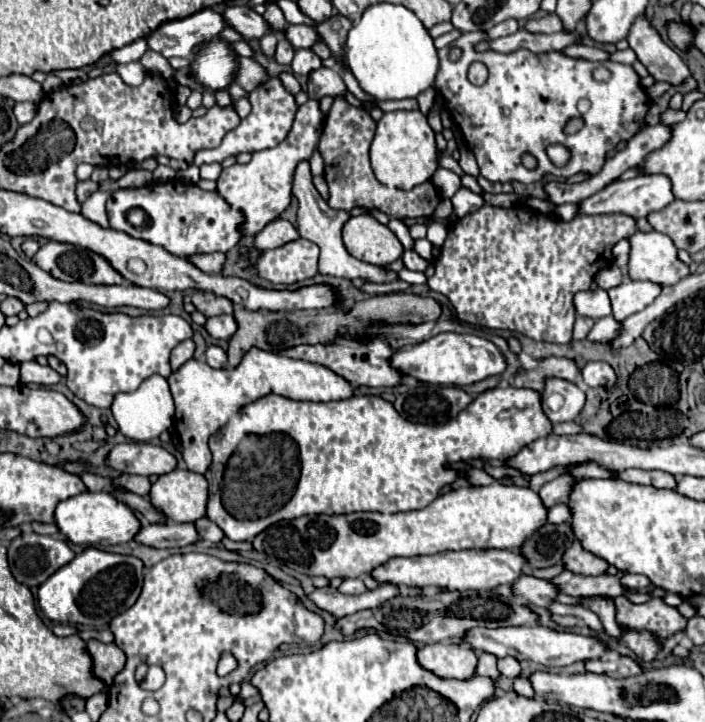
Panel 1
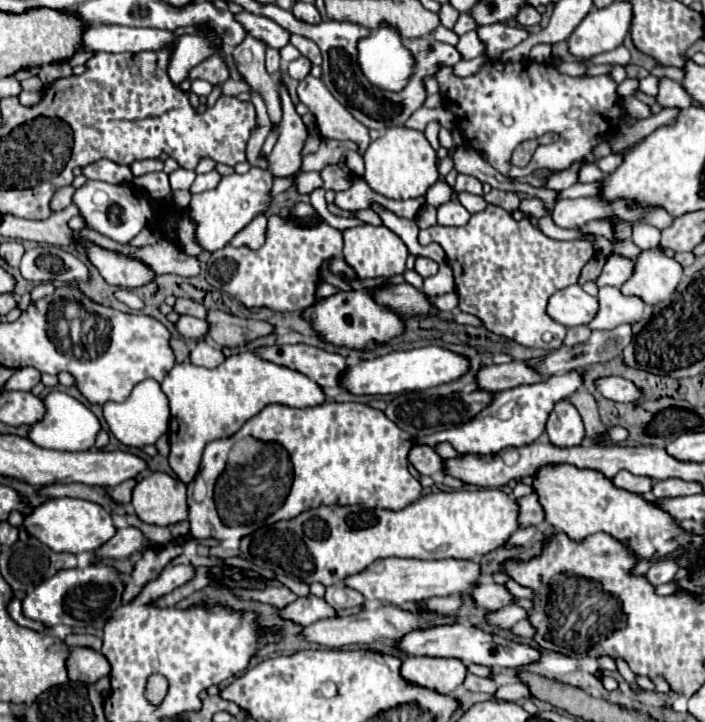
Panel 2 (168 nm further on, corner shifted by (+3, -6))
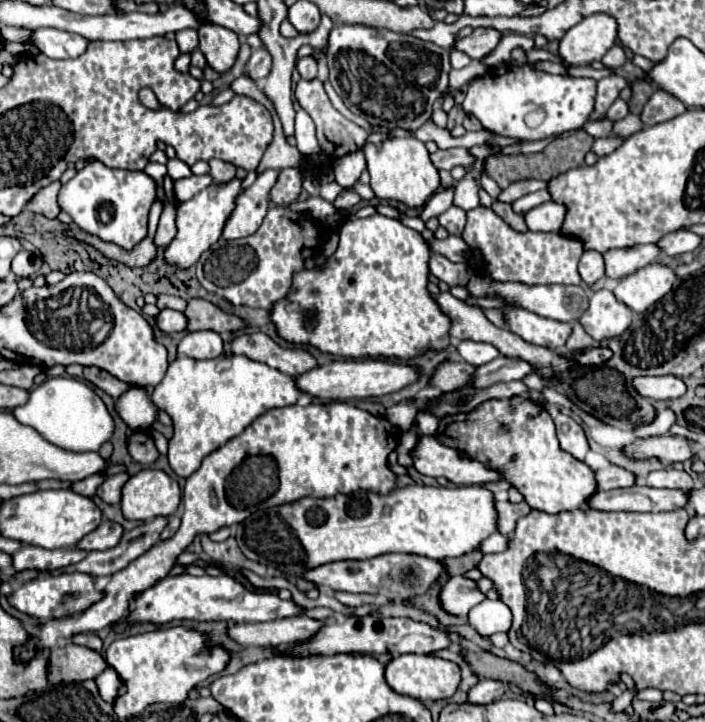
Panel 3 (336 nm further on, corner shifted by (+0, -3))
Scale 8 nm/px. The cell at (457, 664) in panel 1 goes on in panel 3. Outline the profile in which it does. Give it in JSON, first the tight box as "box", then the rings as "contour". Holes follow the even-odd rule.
{"box":[385,654,461,702],"contour":[[[401,654],[385,666],[385,680],[397,694],[411,696],[411,698],[417,698],[421,702],[427,702],[427,700],[451,698],[455,694],[457,686],[459,686],[461,674],[459,674],[459,666],[455,662],[441,660],[441,658],[435,658],[435,656]]]}

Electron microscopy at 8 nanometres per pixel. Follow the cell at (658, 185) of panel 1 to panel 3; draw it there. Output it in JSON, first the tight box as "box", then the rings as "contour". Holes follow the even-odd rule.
{"box":[523,202,565,232],"contour":[[[545,202],[537,208],[531,208],[523,218],[527,228],[533,232],[559,232],[565,218],[565,206]]]}

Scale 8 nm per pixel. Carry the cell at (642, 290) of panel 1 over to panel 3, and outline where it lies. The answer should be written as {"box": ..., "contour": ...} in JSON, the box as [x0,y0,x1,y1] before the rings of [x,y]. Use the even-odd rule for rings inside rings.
{"box":[579,288,633,342],"contour":[[[601,288],[591,296],[589,308],[579,322],[595,342],[601,342],[621,336],[629,328],[631,316],[633,312],[619,302],[611,290]]]}

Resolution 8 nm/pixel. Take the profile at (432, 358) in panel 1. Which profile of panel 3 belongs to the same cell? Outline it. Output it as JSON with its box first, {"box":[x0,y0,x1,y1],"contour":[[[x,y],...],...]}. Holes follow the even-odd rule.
{"box":[295,360,419,400],"contour":[[[333,360],[329,364],[315,366],[313,370],[295,378],[295,386],[321,400],[361,400],[397,392],[417,380],[419,372],[407,364],[391,364],[385,360]]]}

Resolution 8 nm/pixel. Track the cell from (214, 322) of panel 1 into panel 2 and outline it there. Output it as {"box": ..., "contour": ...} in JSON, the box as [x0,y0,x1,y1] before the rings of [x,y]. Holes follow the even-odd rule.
{"box":[176,315,210,339],"contour":[[[182,315],[180,321],[176,323],[176,327],[188,339],[206,337],[206,333],[210,331],[210,325],[206,325],[206,319],[196,319],[196,317],[190,317],[190,315]]]}

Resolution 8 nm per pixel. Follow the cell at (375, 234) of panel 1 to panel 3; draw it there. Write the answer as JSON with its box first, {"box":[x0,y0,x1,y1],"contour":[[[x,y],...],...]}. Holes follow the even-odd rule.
{"box":[269,214,451,360],"contour":[[[381,214],[347,220],[339,236],[335,254],[319,270],[293,274],[289,298],[275,302],[269,310],[277,336],[291,344],[309,344],[323,354],[353,360],[411,360],[427,350],[445,350],[451,342],[451,322],[427,290],[431,248],[425,238]],[[289,310],[301,314],[289,316]]]}

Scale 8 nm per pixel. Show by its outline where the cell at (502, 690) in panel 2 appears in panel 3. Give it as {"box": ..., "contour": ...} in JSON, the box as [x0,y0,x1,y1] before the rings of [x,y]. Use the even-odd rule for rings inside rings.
{"box":[467,680,505,704],"contour":[[[479,680],[475,686],[467,692],[467,702],[471,704],[491,704],[499,700],[505,692],[505,686],[497,680]]]}

